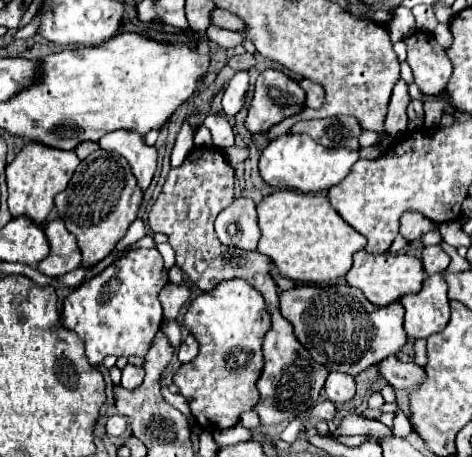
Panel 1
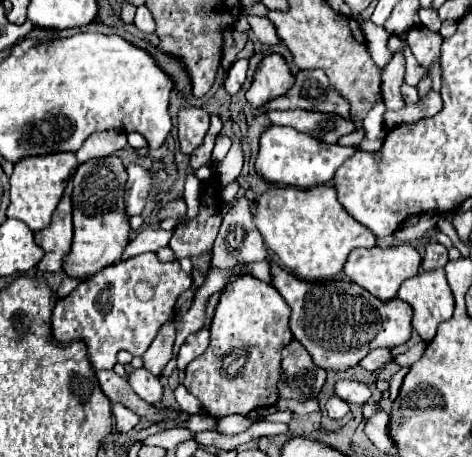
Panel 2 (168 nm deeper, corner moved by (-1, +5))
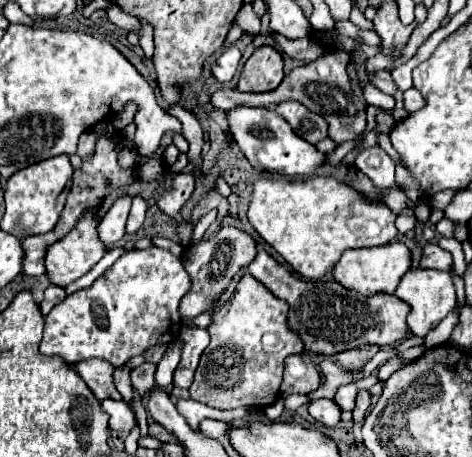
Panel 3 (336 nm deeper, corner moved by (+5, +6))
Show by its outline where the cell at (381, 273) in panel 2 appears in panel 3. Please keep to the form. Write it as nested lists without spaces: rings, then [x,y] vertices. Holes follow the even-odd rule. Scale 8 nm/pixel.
[[[392,242],[392,244],[376,246],[376,248],[346,250],[334,266],[334,280],[344,284],[344,288],[352,288],[364,296],[374,296],[380,292],[394,294],[398,280],[410,270],[410,266],[412,266],[412,256],[402,242]]]

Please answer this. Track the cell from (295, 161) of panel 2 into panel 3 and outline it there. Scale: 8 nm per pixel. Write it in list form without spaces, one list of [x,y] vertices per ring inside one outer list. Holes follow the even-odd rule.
[[[236,108],[234,112],[228,114],[228,124],[230,124],[230,134],[238,142],[240,150],[248,158],[248,162],[256,168],[258,166],[264,172],[270,174],[282,174],[290,178],[306,178],[312,176],[324,162],[326,154],[322,154],[314,144],[302,140],[300,136],[294,134],[290,124],[282,120],[272,110],[266,108]]]

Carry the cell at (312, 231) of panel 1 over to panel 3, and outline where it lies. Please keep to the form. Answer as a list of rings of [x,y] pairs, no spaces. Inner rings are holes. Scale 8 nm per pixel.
[[[312,176],[306,180],[260,178],[254,182],[254,192],[248,208],[248,222],[252,224],[252,228],[306,280],[320,280],[334,268],[344,250],[384,246],[392,242],[398,234],[394,220],[396,214],[392,214],[388,206],[362,200],[362,196],[358,196],[350,186],[330,176]]]

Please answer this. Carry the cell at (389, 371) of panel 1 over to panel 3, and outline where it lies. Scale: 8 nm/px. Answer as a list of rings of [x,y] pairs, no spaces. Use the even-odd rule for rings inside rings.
[[[362,346],[356,350],[346,350],[342,354],[336,356],[336,362],[346,368],[346,370],[362,370],[366,366],[366,362],[372,360],[372,356],[378,352],[378,346]]]

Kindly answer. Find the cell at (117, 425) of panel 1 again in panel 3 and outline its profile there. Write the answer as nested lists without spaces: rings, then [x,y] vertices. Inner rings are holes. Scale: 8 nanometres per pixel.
[[[102,400],[102,410],[110,416],[110,428],[112,430],[124,430],[130,432],[136,428],[136,414],[132,412],[132,408],[120,400]]]

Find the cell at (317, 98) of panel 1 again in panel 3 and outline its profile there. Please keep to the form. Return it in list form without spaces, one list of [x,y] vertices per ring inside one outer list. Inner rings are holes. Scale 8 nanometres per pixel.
[[[334,50],[334,52],[326,52],[324,56],[316,58],[314,62],[310,64],[304,64],[304,66],[298,66],[294,68],[284,80],[282,84],[270,92],[270,94],[244,94],[244,92],[238,92],[236,88],[222,88],[222,90],[216,90],[210,98],[210,102],[224,110],[224,112],[232,112],[240,106],[250,106],[250,108],[268,108],[272,104],[280,104],[284,100],[296,100],[300,104],[304,104],[308,110],[312,112],[318,112],[320,116],[324,116],[330,124],[330,132],[328,136],[342,144],[346,140],[354,140],[358,134],[362,134],[364,126],[366,126],[366,100],[356,92],[352,90],[350,86],[350,80],[348,80],[348,74],[346,74],[346,64],[350,60],[350,54],[346,50]]]

